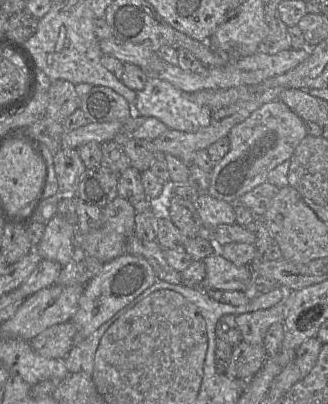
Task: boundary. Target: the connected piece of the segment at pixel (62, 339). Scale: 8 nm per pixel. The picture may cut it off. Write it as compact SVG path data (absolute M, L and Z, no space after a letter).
M67 321L53 325L29 340L33 350L46 358L63 360L76 343L77 327Z

